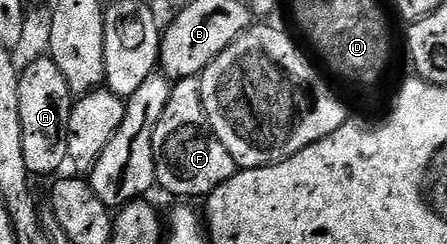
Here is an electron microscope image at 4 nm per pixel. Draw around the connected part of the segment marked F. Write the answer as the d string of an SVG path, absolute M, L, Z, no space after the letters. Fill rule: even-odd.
M183 77L173 82L164 115L160 115L160 123L156 123L156 131L152 135L152 147L157 184L175 193L178 199L205 198L236 172L232 155L224 143L220 143L206 118L198 77Z

